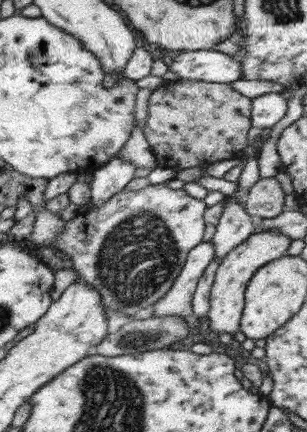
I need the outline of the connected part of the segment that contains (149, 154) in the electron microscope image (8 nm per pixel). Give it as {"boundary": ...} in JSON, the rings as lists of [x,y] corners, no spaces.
{"boundary":[[[136,124],[132,132],[132,138],[123,147],[116,158],[122,158],[136,164],[139,168],[157,168],[160,164],[159,156],[154,152],[154,148],[147,140],[144,129]]]}

